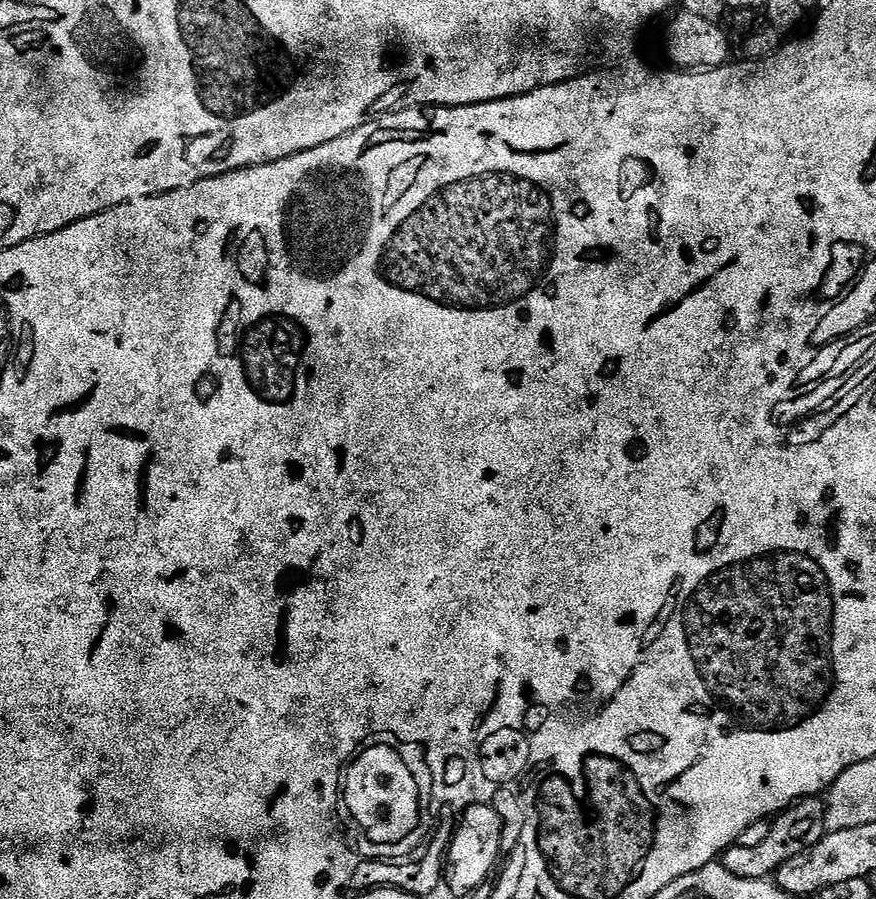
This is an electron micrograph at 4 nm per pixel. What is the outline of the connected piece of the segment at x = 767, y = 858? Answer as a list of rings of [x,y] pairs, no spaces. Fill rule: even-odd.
[[[820,798],[798,800],[772,820],[770,835],[762,843],[758,846],[742,846],[737,842],[722,853],[722,863],[736,878],[767,880],[775,877],[776,871],[786,862],[822,842],[822,838],[828,835],[829,831],[825,801]]]

